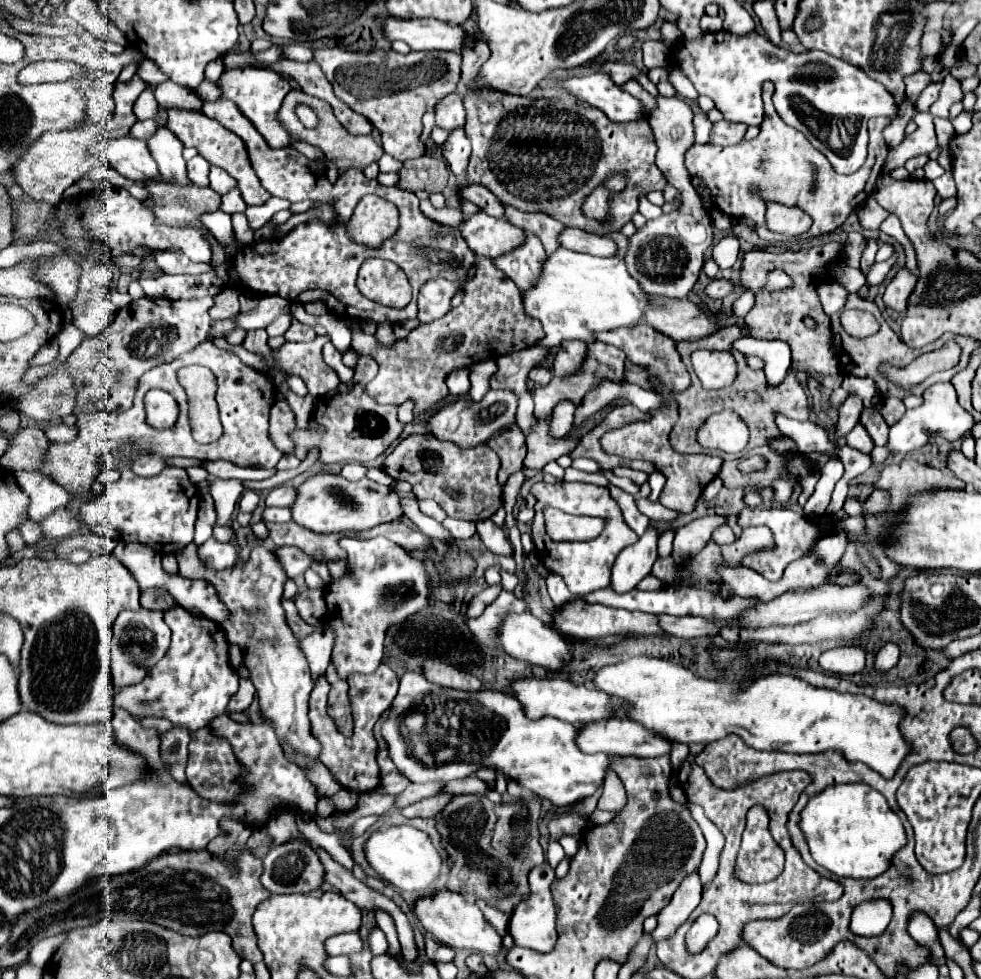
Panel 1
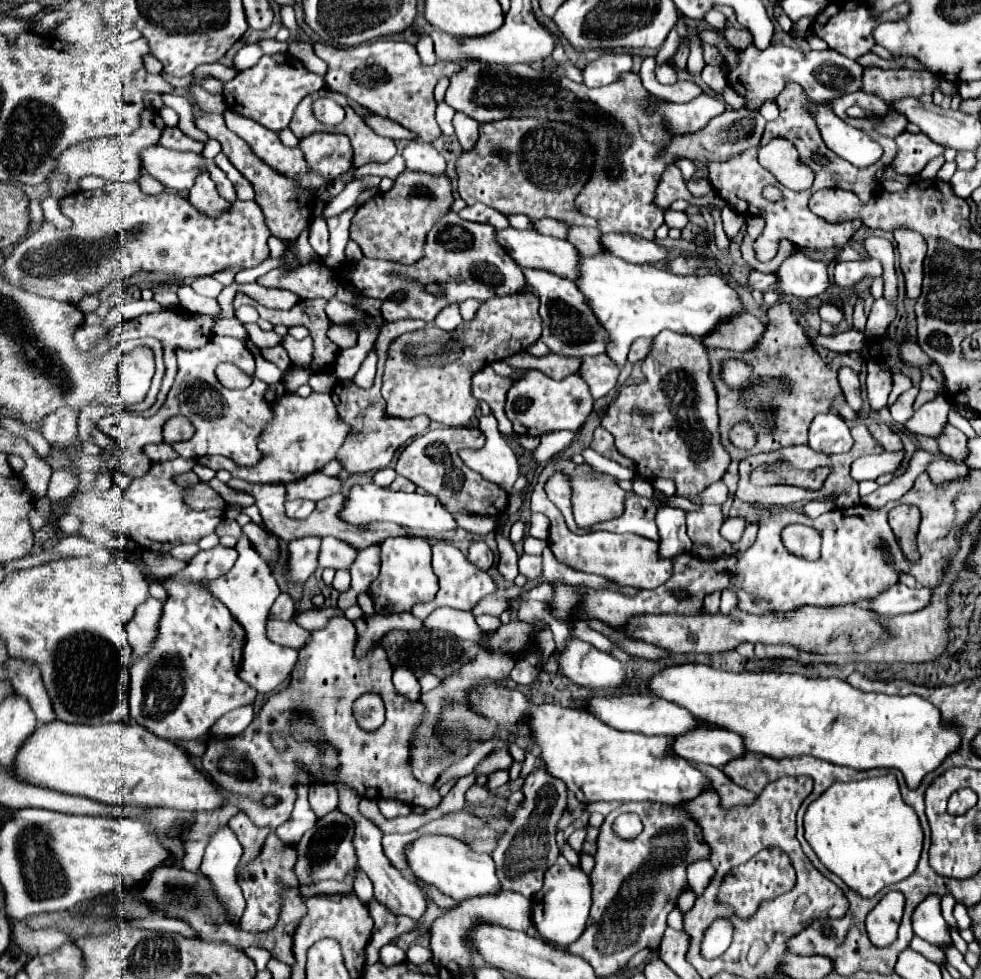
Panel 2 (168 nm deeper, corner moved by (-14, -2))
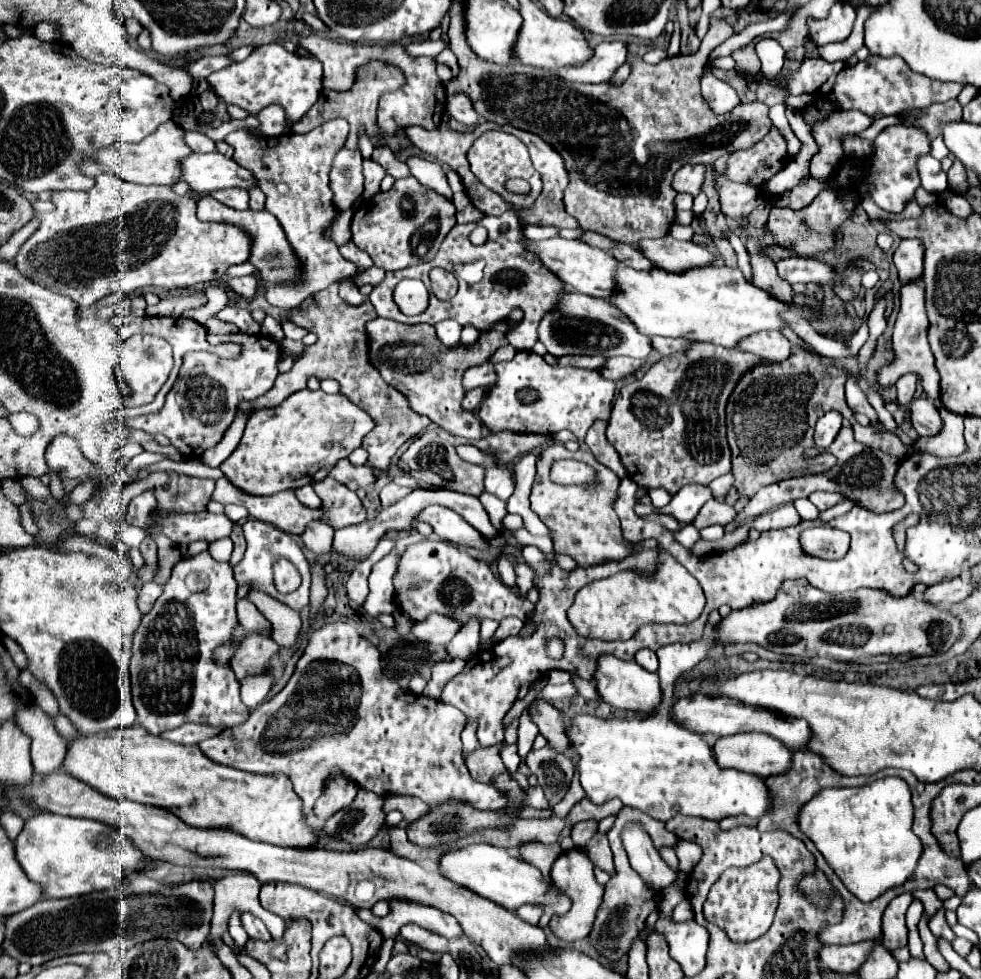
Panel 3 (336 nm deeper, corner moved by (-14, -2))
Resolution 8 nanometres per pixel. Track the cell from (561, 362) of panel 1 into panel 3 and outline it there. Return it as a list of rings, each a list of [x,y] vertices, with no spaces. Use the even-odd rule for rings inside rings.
[[[615,357],[615,359],[605,359],[605,365],[599,369],[601,377],[611,379],[611,381],[619,381],[631,373],[635,373],[645,361],[639,359],[627,359],[627,357]]]

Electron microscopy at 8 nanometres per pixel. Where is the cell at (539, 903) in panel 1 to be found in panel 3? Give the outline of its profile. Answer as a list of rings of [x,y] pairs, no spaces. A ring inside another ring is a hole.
[[[581,849],[565,851],[553,863],[551,879],[553,879],[553,885],[557,887],[557,891],[561,891],[565,897],[571,899],[571,909],[565,915],[553,915],[551,921],[549,921],[549,929],[553,931],[553,935],[557,939],[567,941],[567,943],[585,939],[589,935],[589,931],[591,931],[595,911],[597,911],[597,907],[601,903],[601,897],[603,897],[603,885],[599,885],[595,875],[593,875],[593,863],[589,861],[589,857]]]

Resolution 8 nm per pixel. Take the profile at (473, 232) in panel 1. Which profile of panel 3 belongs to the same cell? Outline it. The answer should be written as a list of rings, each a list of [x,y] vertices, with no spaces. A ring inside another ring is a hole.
[[[553,237],[553,239],[543,239],[543,241],[531,241],[531,239],[523,239],[523,245],[529,253],[533,253],[559,281],[563,281],[563,285],[571,291],[579,291],[591,297],[601,297],[601,299],[609,299],[609,295],[613,295],[615,291],[615,281],[613,275],[617,271],[617,261],[603,249],[595,249],[589,247],[583,241],[567,241],[561,237]]]

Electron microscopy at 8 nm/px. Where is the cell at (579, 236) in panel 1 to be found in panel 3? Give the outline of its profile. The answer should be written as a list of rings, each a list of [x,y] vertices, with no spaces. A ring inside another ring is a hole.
[[[665,235],[661,239],[641,239],[637,247],[655,267],[665,271],[701,267],[709,265],[713,259],[713,255],[701,245],[695,245],[693,241],[677,241],[671,235]]]

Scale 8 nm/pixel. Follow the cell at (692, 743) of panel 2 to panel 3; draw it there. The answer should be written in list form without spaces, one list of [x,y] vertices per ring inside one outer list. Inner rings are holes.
[[[739,733],[719,737],[713,745],[713,757],[719,767],[733,767],[743,773],[767,777],[787,771],[791,751],[771,735]]]

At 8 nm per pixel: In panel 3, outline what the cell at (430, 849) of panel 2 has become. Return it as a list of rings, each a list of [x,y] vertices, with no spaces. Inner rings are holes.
[[[467,845],[461,849],[451,849],[441,853],[439,857],[439,869],[441,877],[453,881],[459,887],[467,887],[469,891],[481,895],[483,899],[491,899],[493,903],[499,903],[501,907],[507,909],[519,909],[523,903],[537,903],[543,907],[543,917],[539,922],[539,927],[544,929],[551,919],[553,913],[563,915],[569,911],[571,901],[553,887],[551,879],[545,879],[539,869],[533,865],[521,861],[519,857],[509,855],[501,847],[493,845]]]

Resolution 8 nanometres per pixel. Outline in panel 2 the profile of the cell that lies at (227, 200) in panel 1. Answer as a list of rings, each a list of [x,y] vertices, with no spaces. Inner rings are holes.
[[[107,181],[97,191],[91,193],[77,191],[75,195],[63,197],[59,201],[59,209],[67,219],[71,219],[71,229],[61,231],[45,221],[37,233],[27,235],[23,241],[15,245],[11,257],[7,257],[3,265],[3,273],[9,283],[45,297],[53,297],[57,301],[77,303],[81,297],[85,297],[85,293],[87,295],[99,293],[105,285],[117,281],[117,275],[123,275],[121,267],[125,263],[127,251],[129,251],[129,267],[127,275],[123,277],[131,277],[133,273],[143,271],[143,273],[161,273],[167,275],[169,279],[209,277],[231,265],[255,267],[269,255],[267,239],[271,237],[271,231],[265,225],[263,211],[255,201],[235,201],[225,215],[211,219],[201,215],[195,207],[191,207],[191,203],[185,197],[177,193],[165,191],[161,195],[145,195],[137,183]]]

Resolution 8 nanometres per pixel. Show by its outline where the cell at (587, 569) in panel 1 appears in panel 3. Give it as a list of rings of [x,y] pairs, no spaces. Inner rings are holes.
[[[585,447],[571,453],[571,459],[585,461],[591,467],[595,467],[597,477],[599,477],[599,489],[595,493],[593,493],[593,489],[583,489],[579,485],[557,487],[555,483],[551,483],[549,481],[549,469],[551,467],[547,467],[547,449],[539,457],[537,477],[535,477],[533,491],[531,491],[531,509],[549,527],[555,553],[569,555],[575,559],[577,567],[587,569],[587,567],[603,565],[607,561],[621,561],[621,559],[633,555],[639,547],[641,549],[651,547],[651,541],[641,541],[641,545],[633,545],[633,543],[627,543],[621,535],[619,519],[611,507],[611,499],[617,491],[619,477],[609,467],[603,467],[597,459],[593,459],[591,451],[587,451]]]

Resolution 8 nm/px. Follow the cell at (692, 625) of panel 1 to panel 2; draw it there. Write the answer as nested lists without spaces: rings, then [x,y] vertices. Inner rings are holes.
[[[893,585],[887,591],[883,591],[877,599],[865,601],[863,607],[871,611],[879,611],[883,617],[895,617],[901,613],[913,613],[931,603],[933,591],[931,587],[919,587],[919,589],[909,589],[907,585]]]

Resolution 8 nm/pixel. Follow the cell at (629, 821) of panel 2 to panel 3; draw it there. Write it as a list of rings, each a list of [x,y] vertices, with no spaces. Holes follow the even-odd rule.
[[[639,823],[626,825],[622,840],[631,867],[647,881],[647,885],[661,891],[677,879],[675,871],[665,865],[665,861],[659,857],[651,843],[651,837]]]

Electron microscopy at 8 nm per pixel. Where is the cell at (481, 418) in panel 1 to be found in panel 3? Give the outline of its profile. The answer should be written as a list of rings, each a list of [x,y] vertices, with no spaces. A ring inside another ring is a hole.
[[[517,351],[511,361],[497,363],[497,383],[489,391],[483,401],[483,419],[493,431],[515,431],[515,433],[539,433],[539,435],[553,435],[561,429],[569,429],[577,435],[579,441],[585,439],[589,427],[595,419],[609,419],[611,413],[611,399],[615,395],[615,383],[603,379],[597,371],[577,369],[577,367],[551,367],[543,361],[543,357],[535,355],[533,351]]]

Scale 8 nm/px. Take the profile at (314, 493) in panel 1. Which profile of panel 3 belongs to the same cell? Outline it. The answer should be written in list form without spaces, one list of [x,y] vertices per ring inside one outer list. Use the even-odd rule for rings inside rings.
[[[429,505],[415,517],[415,523],[421,523],[421,521],[431,525],[433,531],[443,541],[449,541],[455,545],[467,545],[467,547],[475,547],[475,549],[489,547],[485,543],[485,537],[479,535],[479,531],[475,531],[465,519],[459,519],[459,515],[455,515],[455,511],[451,511],[447,507]]]

